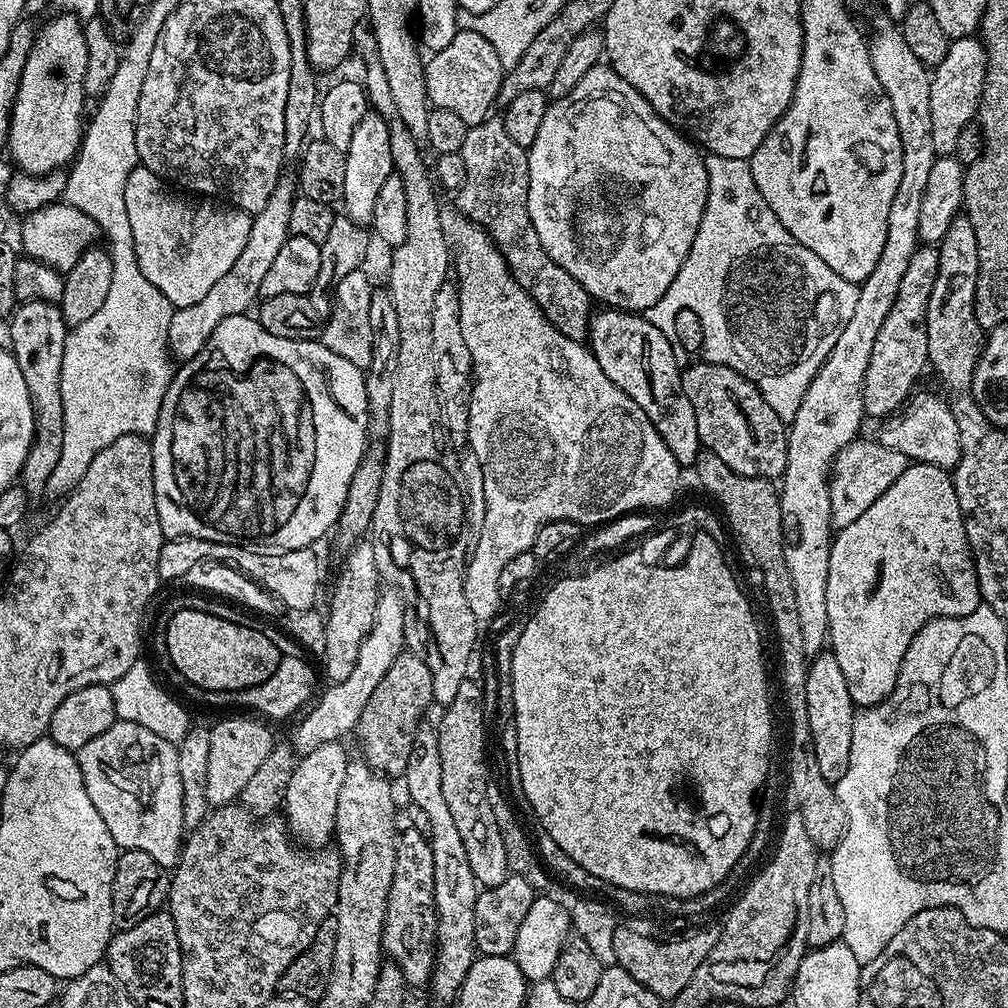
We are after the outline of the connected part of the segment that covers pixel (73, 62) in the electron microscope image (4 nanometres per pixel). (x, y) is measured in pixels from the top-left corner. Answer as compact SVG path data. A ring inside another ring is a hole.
M71 14L56 15L60 16L46 21L40 32L38 28L33 35L8 127L7 155L21 173L29 176L45 176L48 172L63 169L71 165L80 151L86 101L83 88L86 40L81 21Z

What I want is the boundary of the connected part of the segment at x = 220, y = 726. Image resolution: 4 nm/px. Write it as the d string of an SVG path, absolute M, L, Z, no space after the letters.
M228 716L225 720L218 721L216 725L211 725L210 762L207 763L206 769L206 798L212 808L221 808L224 804L239 801L246 782L257 773L258 766L270 754L274 745L274 738L272 738L271 730L263 724L265 721L263 719L260 720L247 720L244 716Z

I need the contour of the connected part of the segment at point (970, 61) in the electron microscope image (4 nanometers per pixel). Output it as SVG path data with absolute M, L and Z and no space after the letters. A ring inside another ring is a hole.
M973 35L951 41L946 58L935 65L930 86L930 122L934 150L938 154L955 153L959 131L977 119L987 65L983 41Z

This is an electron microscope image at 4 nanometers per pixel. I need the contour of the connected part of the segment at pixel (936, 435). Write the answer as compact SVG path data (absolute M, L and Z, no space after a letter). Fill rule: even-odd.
M918 396L899 414L889 416L886 422L881 423L884 425L878 433L880 444L890 446L890 450L898 450L898 454L906 454L910 462L955 469L960 457L960 443L958 422L954 422L951 403L947 399L939 400L936 396Z

